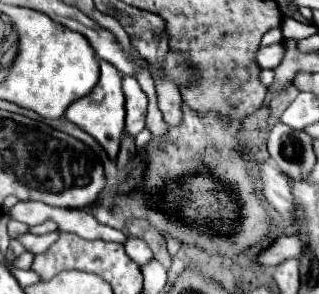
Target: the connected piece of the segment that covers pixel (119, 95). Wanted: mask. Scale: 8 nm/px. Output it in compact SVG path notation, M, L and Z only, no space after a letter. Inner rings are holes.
M100 62L100 80L94 86L94 90L90 94L86 94L84 98L76 100L74 104L70 104L66 110L66 118L70 122L74 122L76 126L80 126L90 136L94 136L106 148L108 156L118 154L120 136L124 132L124 118L126 118L124 114L126 114L126 110L124 110L122 74L118 74L118 70L114 70L114 66L110 66L110 62Z

